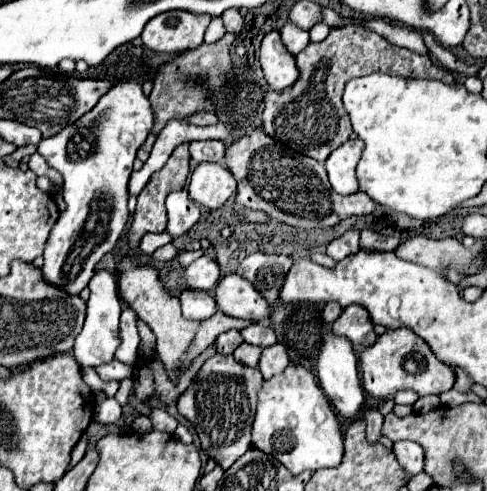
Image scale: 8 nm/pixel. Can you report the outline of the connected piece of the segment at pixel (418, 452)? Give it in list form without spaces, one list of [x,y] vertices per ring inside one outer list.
[[[399,441],[393,445],[393,453],[399,461],[399,465],[409,473],[409,475],[417,475],[423,471],[425,467],[425,453],[417,443],[411,441]]]

